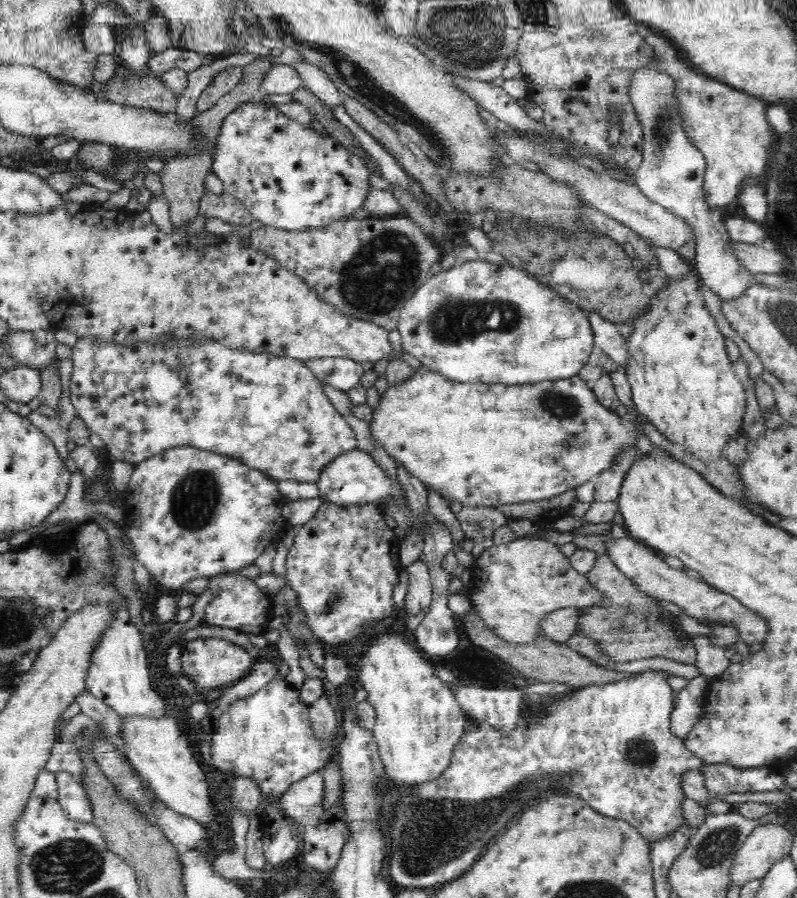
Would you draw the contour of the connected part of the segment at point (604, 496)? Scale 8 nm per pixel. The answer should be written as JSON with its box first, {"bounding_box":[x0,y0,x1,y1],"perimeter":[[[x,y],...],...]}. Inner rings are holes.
{"bounding_box":[596,449,637,501],"perimeter":[[[634,449],[621,455],[621,458],[613,465],[608,472],[598,476],[598,486],[596,486],[596,501],[611,501],[619,498],[622,486],[624,485],[629,469],[633,466],[637,453]]]}

